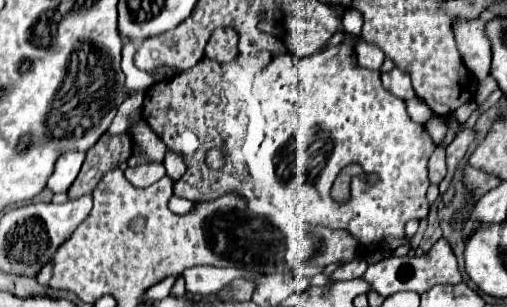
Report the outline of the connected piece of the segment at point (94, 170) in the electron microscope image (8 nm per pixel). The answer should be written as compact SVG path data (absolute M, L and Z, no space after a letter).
M105 132L103 138L99 138L99 142L95 146L91 146L91 150L87 150L81 172L67 192L69 198L73 200L73 198L93 192L93 188L103 178L103 174L109 172L111 168L117 168L119 164L127 162L129 156L131 156L129 134L113 136L113 134Z

